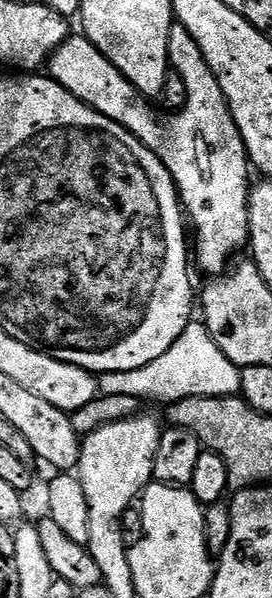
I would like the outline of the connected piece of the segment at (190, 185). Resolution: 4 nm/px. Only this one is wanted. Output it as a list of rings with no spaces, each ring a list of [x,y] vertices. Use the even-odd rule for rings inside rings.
[[[177,23],[170,27],[170,65],[173,72],[178,73],[184,83],[186,102],[181,109],[170,115],[166,125],[158,122],[157,115],[150,107],[151,102],[134,85],[128,83],[119,69],[85,35],[67,37],[66,42],[50,57],[48,73],[76,99],[91,105],[96,112],[124,126],[161,159],[164,167],[170,172],[175,187],[178,188],[178,200],[192,230],[192,249],[193,252],[194,249],[198,252],[198,265],[204,272],[210,273],[206,275],[218,275],[227,268],[226,260],[241,245],[243,248],[250,239],[248,199],[252,188],[252,180],[250,181],[252,166],[250,158],[246,156],[244,139],[230,114],[224,91],[212,67],[208,67],[208,59],[204,59],[204,51],[196,47],[196,39],[188,35],[186,28]]]

